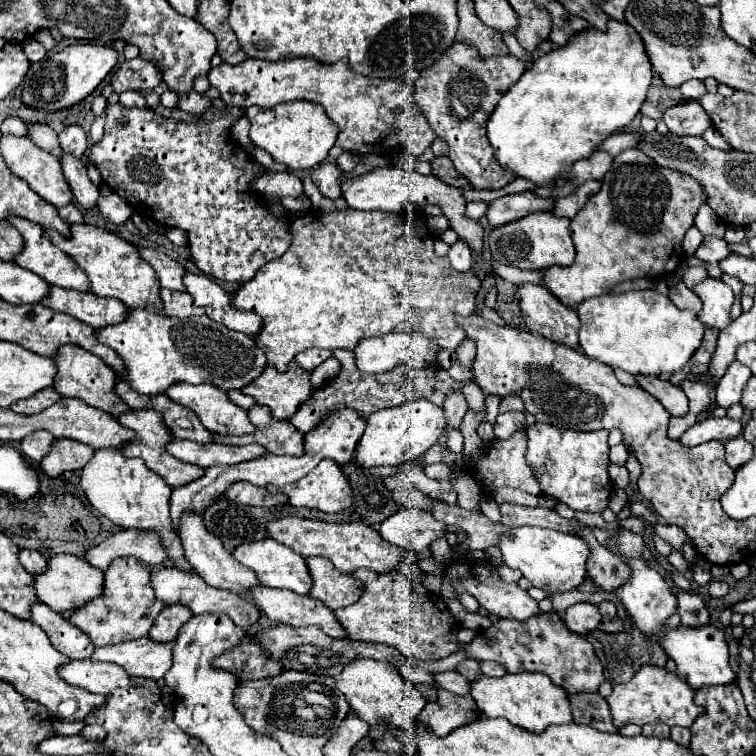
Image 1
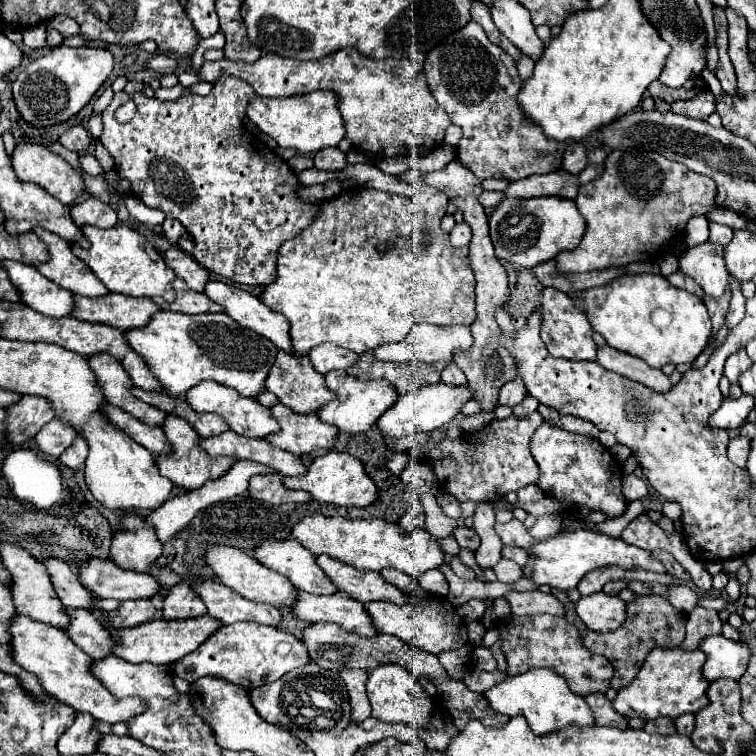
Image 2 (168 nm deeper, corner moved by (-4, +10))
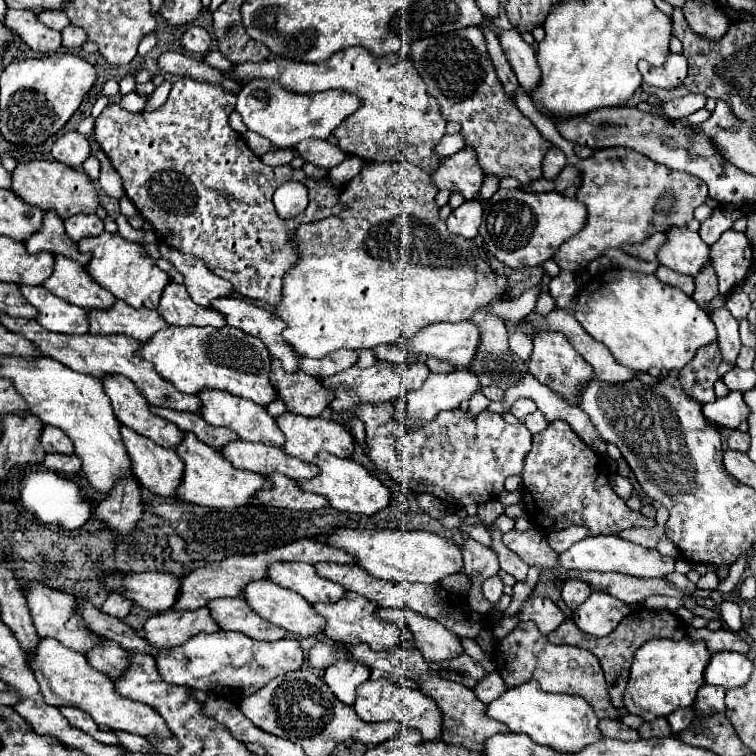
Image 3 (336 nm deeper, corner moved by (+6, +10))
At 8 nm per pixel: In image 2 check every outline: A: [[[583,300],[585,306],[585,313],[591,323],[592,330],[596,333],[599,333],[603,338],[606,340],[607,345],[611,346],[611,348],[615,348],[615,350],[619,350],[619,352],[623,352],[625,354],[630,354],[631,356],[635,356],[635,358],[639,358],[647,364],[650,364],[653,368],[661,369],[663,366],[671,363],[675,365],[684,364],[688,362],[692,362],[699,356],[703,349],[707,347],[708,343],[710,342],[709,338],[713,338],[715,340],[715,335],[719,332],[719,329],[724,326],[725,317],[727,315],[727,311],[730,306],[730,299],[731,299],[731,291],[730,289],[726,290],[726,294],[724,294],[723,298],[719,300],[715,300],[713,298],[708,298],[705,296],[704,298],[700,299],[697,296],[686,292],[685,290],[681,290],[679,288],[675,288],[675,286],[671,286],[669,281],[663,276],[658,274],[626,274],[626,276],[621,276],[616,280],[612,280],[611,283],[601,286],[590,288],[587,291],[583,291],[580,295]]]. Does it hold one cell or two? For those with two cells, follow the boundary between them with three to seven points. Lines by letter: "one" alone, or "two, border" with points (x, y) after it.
A: two, border (702, 298), (711, 323), (710, 336)

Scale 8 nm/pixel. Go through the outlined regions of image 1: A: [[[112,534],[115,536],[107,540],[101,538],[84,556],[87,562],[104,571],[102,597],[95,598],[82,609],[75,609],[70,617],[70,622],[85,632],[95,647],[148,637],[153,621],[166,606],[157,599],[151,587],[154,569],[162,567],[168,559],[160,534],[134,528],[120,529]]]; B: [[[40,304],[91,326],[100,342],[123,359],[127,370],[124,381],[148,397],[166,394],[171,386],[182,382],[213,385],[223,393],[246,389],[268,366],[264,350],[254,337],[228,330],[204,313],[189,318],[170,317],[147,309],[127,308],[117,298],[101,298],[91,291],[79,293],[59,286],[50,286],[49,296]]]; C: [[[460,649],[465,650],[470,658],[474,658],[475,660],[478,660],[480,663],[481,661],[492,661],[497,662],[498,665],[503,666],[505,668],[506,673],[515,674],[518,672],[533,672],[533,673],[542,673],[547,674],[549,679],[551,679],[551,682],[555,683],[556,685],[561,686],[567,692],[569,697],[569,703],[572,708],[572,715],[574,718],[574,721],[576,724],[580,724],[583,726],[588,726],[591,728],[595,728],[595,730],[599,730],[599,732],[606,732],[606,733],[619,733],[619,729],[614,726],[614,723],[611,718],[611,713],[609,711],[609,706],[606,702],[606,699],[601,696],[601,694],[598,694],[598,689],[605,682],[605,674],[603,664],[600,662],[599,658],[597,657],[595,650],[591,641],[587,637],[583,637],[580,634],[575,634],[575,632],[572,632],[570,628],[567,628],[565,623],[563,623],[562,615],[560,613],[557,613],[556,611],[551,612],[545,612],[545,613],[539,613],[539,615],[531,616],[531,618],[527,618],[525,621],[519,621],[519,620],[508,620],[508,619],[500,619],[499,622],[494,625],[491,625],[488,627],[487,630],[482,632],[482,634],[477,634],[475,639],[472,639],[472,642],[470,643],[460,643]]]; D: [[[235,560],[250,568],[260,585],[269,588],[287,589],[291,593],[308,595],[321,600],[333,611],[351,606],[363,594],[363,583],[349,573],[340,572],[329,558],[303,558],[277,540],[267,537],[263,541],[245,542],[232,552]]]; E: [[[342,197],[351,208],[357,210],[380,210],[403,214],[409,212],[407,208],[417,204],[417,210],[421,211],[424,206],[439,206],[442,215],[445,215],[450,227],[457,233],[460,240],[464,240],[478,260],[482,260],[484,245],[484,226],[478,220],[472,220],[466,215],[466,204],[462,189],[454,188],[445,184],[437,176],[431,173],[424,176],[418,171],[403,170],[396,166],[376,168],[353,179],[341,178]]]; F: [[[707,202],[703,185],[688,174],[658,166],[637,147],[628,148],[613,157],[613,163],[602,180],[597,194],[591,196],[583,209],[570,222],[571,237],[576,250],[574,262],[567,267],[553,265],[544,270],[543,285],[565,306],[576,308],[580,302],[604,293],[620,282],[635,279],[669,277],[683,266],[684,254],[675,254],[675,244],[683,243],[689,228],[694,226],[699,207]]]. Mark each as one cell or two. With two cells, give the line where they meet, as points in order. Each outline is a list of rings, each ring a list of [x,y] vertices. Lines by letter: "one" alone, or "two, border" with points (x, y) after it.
A: two, border (154, 568), (138, 557), (129, 555), (115, 557), (104, 571)
B: two, border (129, 308), (124, 320), (117, 324), (102, 327), (96, 331)
C: two, border (597, 692), (585, 691), (568, 695)
D: two, border (306, 559), (305, 562), (312, 579), (308, 595)
E: one
F: one

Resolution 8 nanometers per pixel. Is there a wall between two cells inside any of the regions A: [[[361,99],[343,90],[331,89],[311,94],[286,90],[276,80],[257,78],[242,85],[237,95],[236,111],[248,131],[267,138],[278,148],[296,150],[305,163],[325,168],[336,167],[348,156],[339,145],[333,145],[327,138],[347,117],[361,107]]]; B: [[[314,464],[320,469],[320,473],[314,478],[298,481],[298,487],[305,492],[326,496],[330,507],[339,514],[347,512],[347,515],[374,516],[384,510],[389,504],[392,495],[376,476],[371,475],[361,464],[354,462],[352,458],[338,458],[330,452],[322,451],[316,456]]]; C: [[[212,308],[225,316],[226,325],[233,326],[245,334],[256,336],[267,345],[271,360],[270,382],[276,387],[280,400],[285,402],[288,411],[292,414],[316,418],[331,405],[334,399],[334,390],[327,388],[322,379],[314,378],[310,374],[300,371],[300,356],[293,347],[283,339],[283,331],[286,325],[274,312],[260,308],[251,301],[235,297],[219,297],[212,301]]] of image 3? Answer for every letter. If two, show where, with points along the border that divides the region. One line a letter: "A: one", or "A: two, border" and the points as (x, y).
A: two, border (326, 140), (307, 138), (291, 147)
B: one
C: two, border (272, 358), (275, 357), (287, 372), (299, 371)

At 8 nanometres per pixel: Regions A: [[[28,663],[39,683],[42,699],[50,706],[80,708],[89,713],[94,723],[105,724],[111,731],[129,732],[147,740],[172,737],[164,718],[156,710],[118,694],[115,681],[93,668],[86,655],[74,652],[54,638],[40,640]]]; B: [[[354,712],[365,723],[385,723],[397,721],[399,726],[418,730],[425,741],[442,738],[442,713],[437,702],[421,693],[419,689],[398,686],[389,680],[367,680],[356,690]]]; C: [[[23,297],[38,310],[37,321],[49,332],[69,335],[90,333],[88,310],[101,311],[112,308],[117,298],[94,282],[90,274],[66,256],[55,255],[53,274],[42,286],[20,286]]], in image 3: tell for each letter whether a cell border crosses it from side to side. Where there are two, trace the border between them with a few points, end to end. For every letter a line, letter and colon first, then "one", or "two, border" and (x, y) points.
A: one
B: one
C: two, border (42, 286), (54, 295), (87, 311)

